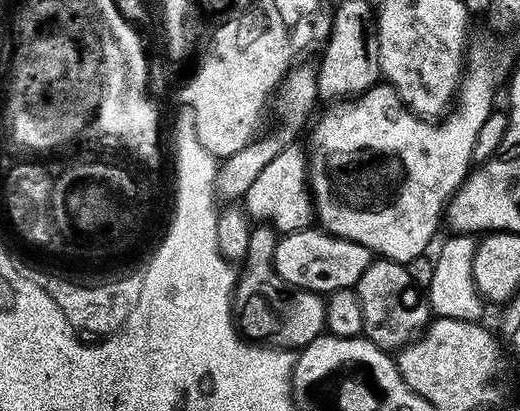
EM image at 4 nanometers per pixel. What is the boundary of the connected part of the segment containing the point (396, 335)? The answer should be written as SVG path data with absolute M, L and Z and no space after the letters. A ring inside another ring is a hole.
M375 258L354 286L361 302L363 336L388 354L411 343L433 319L424 289L419 289L411 281L411 270L408 265L398 264L396 260Z

